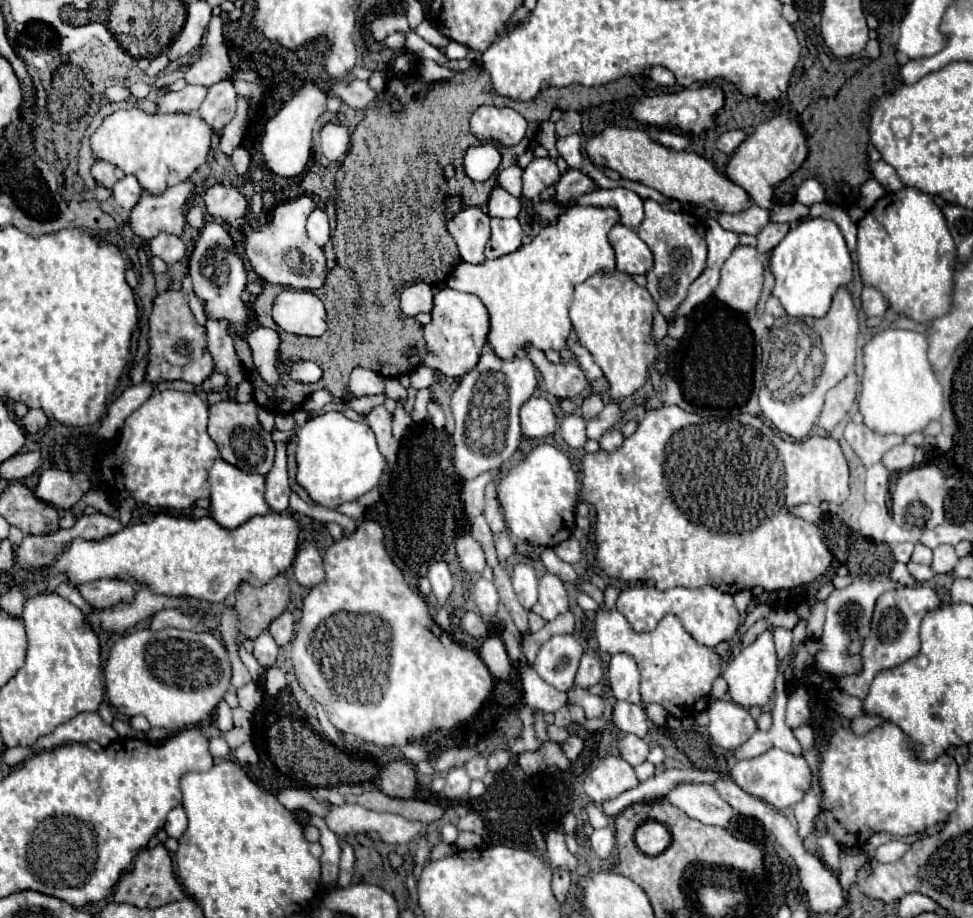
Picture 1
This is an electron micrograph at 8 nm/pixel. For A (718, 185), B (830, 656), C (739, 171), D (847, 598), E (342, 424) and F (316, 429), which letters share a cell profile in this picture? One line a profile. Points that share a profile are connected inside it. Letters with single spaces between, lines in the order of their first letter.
A
B D
C
E F

